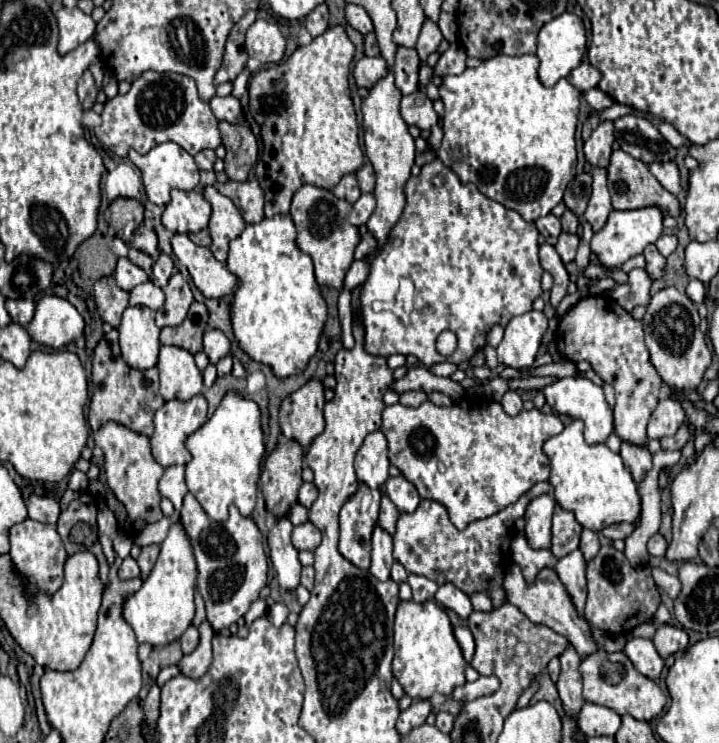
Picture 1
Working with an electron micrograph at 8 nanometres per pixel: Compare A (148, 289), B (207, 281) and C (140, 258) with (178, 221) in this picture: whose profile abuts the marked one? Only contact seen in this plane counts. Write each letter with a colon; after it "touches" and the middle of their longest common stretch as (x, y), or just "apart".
A: apart
B: touches (181, 233)
C: apart

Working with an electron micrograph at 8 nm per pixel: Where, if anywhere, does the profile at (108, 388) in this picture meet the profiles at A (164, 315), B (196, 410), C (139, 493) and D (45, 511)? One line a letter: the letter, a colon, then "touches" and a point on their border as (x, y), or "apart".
A: apart
B: touches (153, 418)
C: touches (123, 426)
D: apart

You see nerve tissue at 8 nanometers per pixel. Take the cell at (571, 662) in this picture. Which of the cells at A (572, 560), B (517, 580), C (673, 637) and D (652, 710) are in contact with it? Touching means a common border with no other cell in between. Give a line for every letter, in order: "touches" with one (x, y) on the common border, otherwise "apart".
A: apart
B: touches (575, 650)
C: apart
D: touches (581, 680)

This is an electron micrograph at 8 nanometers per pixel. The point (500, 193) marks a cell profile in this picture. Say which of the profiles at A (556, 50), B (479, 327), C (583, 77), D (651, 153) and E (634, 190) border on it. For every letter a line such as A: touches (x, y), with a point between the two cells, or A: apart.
A: touches (538, 76)
B: touches (482, 193)
C: touches (573, 85)
D: apart
E: apart

